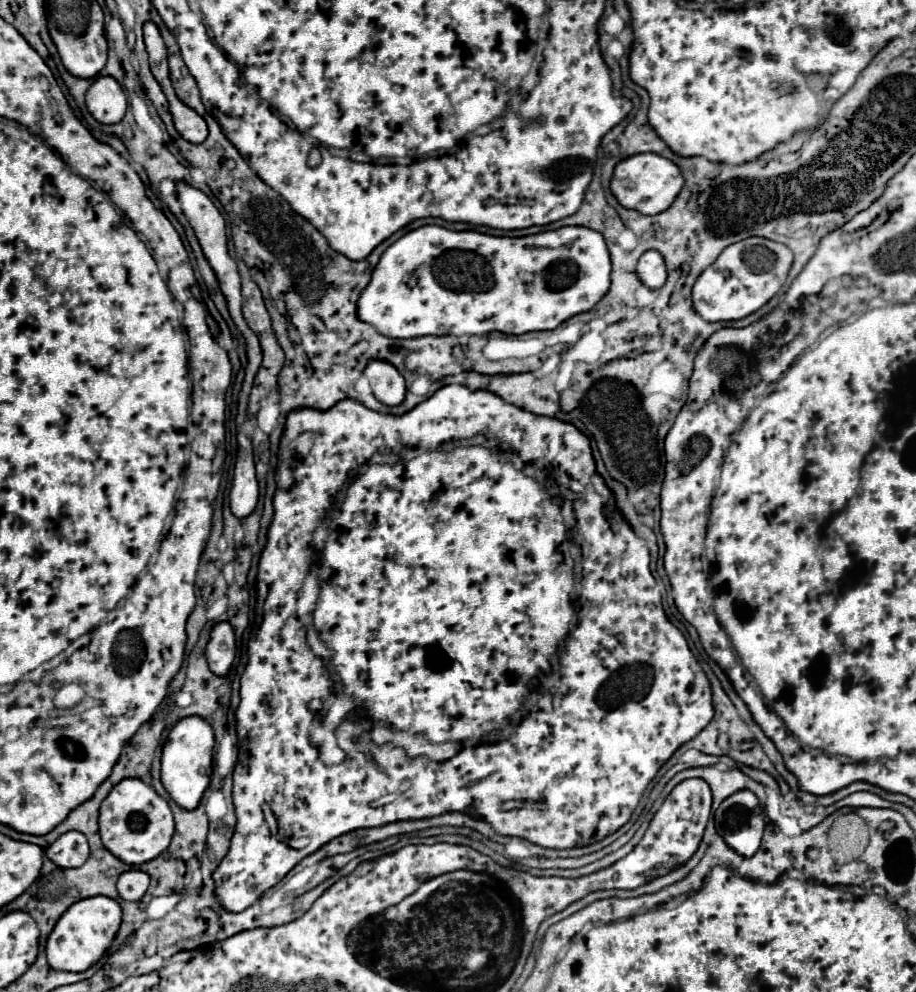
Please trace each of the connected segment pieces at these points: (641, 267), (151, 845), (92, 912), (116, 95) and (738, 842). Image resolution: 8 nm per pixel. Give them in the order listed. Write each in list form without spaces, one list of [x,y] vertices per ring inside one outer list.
[[[657,250],[645,252],[637,264],[637,276],[647,288],[661,288],[667,280],[663,256]]]
[[[127,778],[119,782],[105,802],[101,804],[99,814],[99,832],[103,846],[121,862],[129,866],[139,866],[163,854],[169,848],[169,842],[175,834],[173,812],[165,798],[161,798],[151,786],[137,778]]]
[[[93,896],[75,902],[55,924],[47,938],[47,960],[55,970],[85,972],[103,958],[121,926],[121,906],[107,896]]]
[[[101,76],[87,90],[87,108],[101,124],[117,124],[125,116],[128,97],[122,86],[111,76]]]
[[[739,790],[725,798],[715,812],[717,834],[741,856],[753,856],[763,838],[765,812],[749,790]]]

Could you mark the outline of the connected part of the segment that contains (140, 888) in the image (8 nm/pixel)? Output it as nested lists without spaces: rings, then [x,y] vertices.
[[[129,870],[119,876],[117,890],[123,900],[141,900],[149,888],[149,876],[141,870]]]

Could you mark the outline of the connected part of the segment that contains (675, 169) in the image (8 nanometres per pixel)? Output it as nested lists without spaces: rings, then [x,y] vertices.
[[[635,154],[617,164],[611,182],[613,196],[625,206],[641,214],[659,214],[667,210],[683,188],[683,174],[677,164],[659,154]]]

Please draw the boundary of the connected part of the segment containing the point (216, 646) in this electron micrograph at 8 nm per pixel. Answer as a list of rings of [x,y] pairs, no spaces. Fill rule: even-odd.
[[[221,622],[213,628],[211,632],[211,640],[207,644],[207,662],[209,668],[217,674],[217,676],[227,676],[231,670],[231,664],[235,660],[237,648],[235,648],[235,632],[231,628],[231,624]]]

